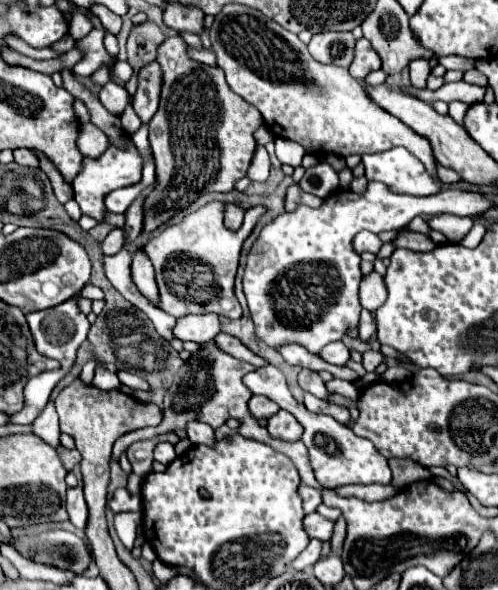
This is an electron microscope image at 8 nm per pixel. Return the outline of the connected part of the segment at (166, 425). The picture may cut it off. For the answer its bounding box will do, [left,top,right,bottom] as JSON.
[112,345,324,489]

